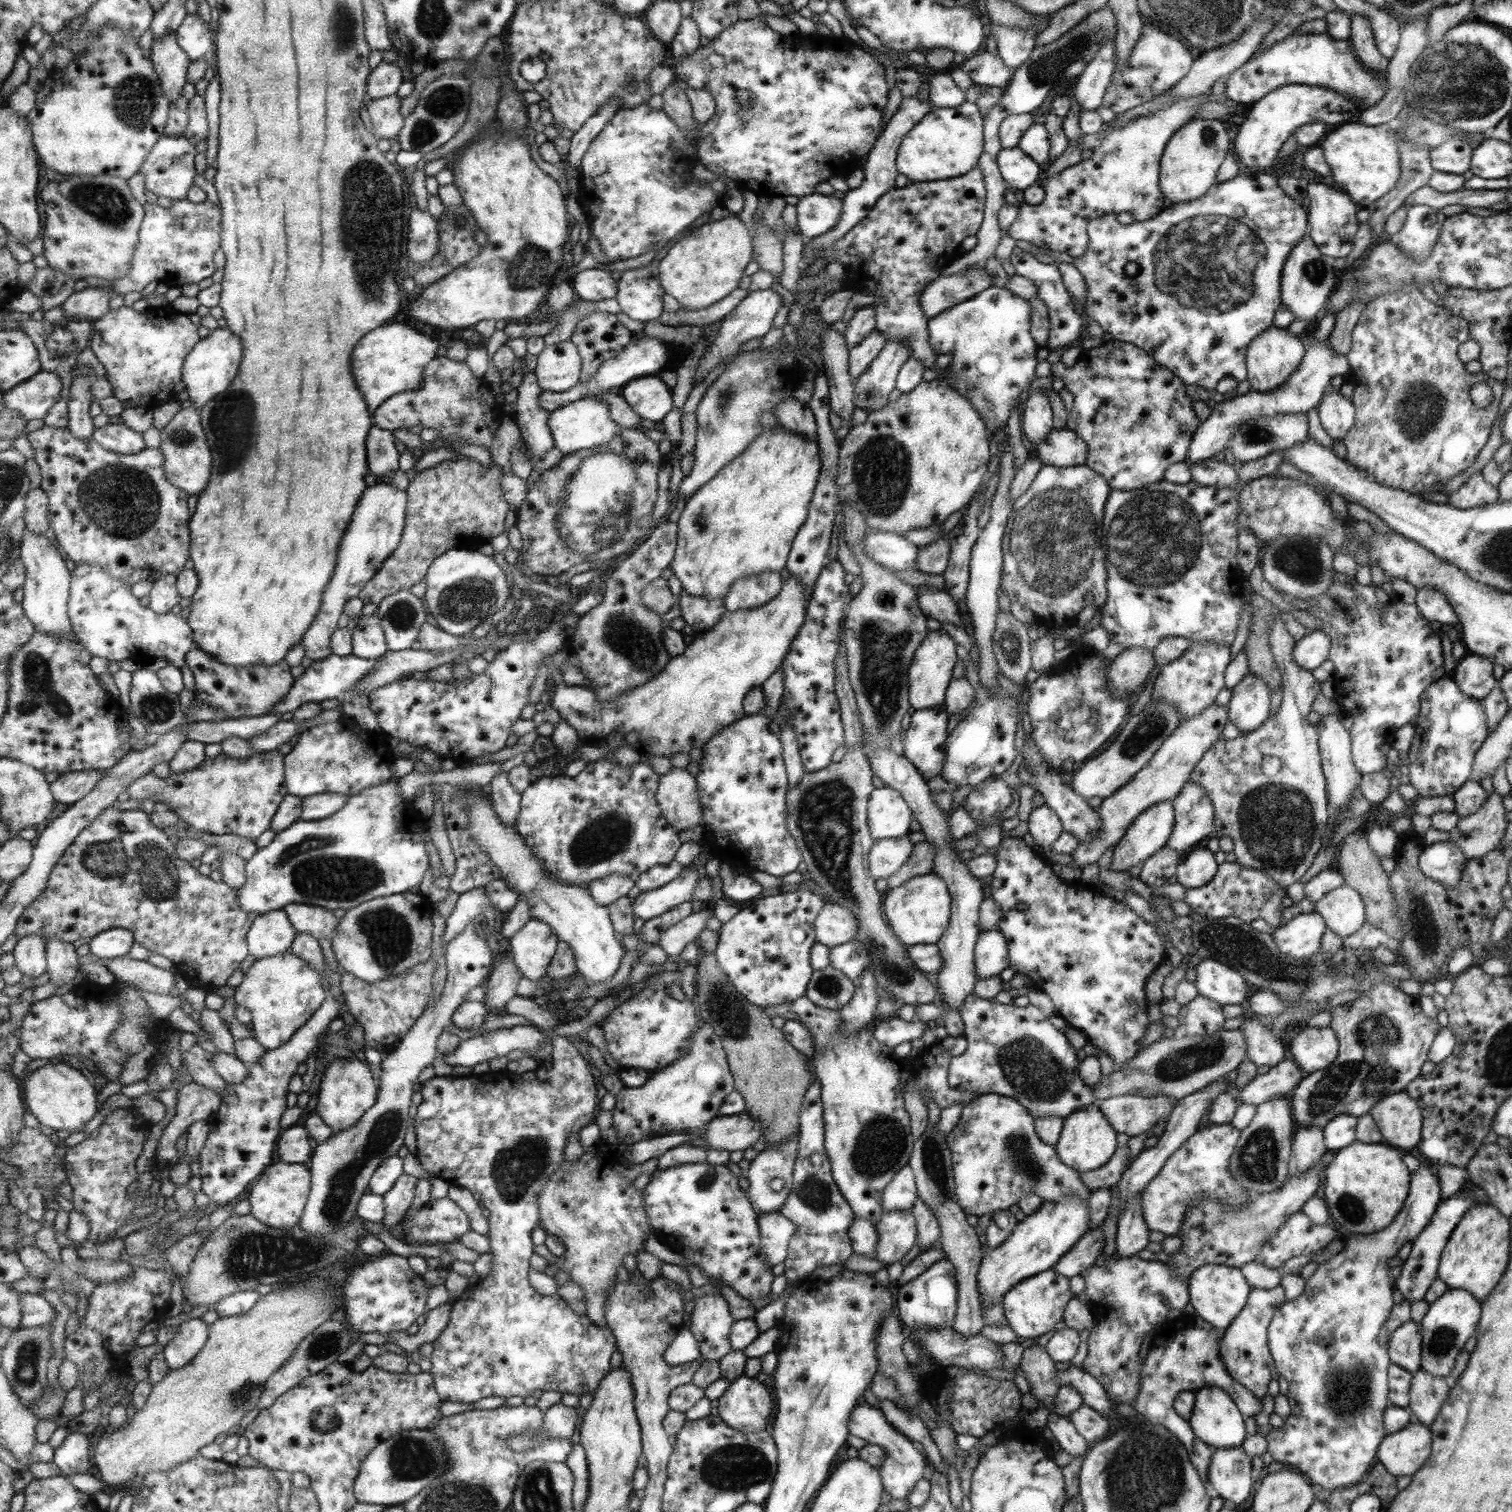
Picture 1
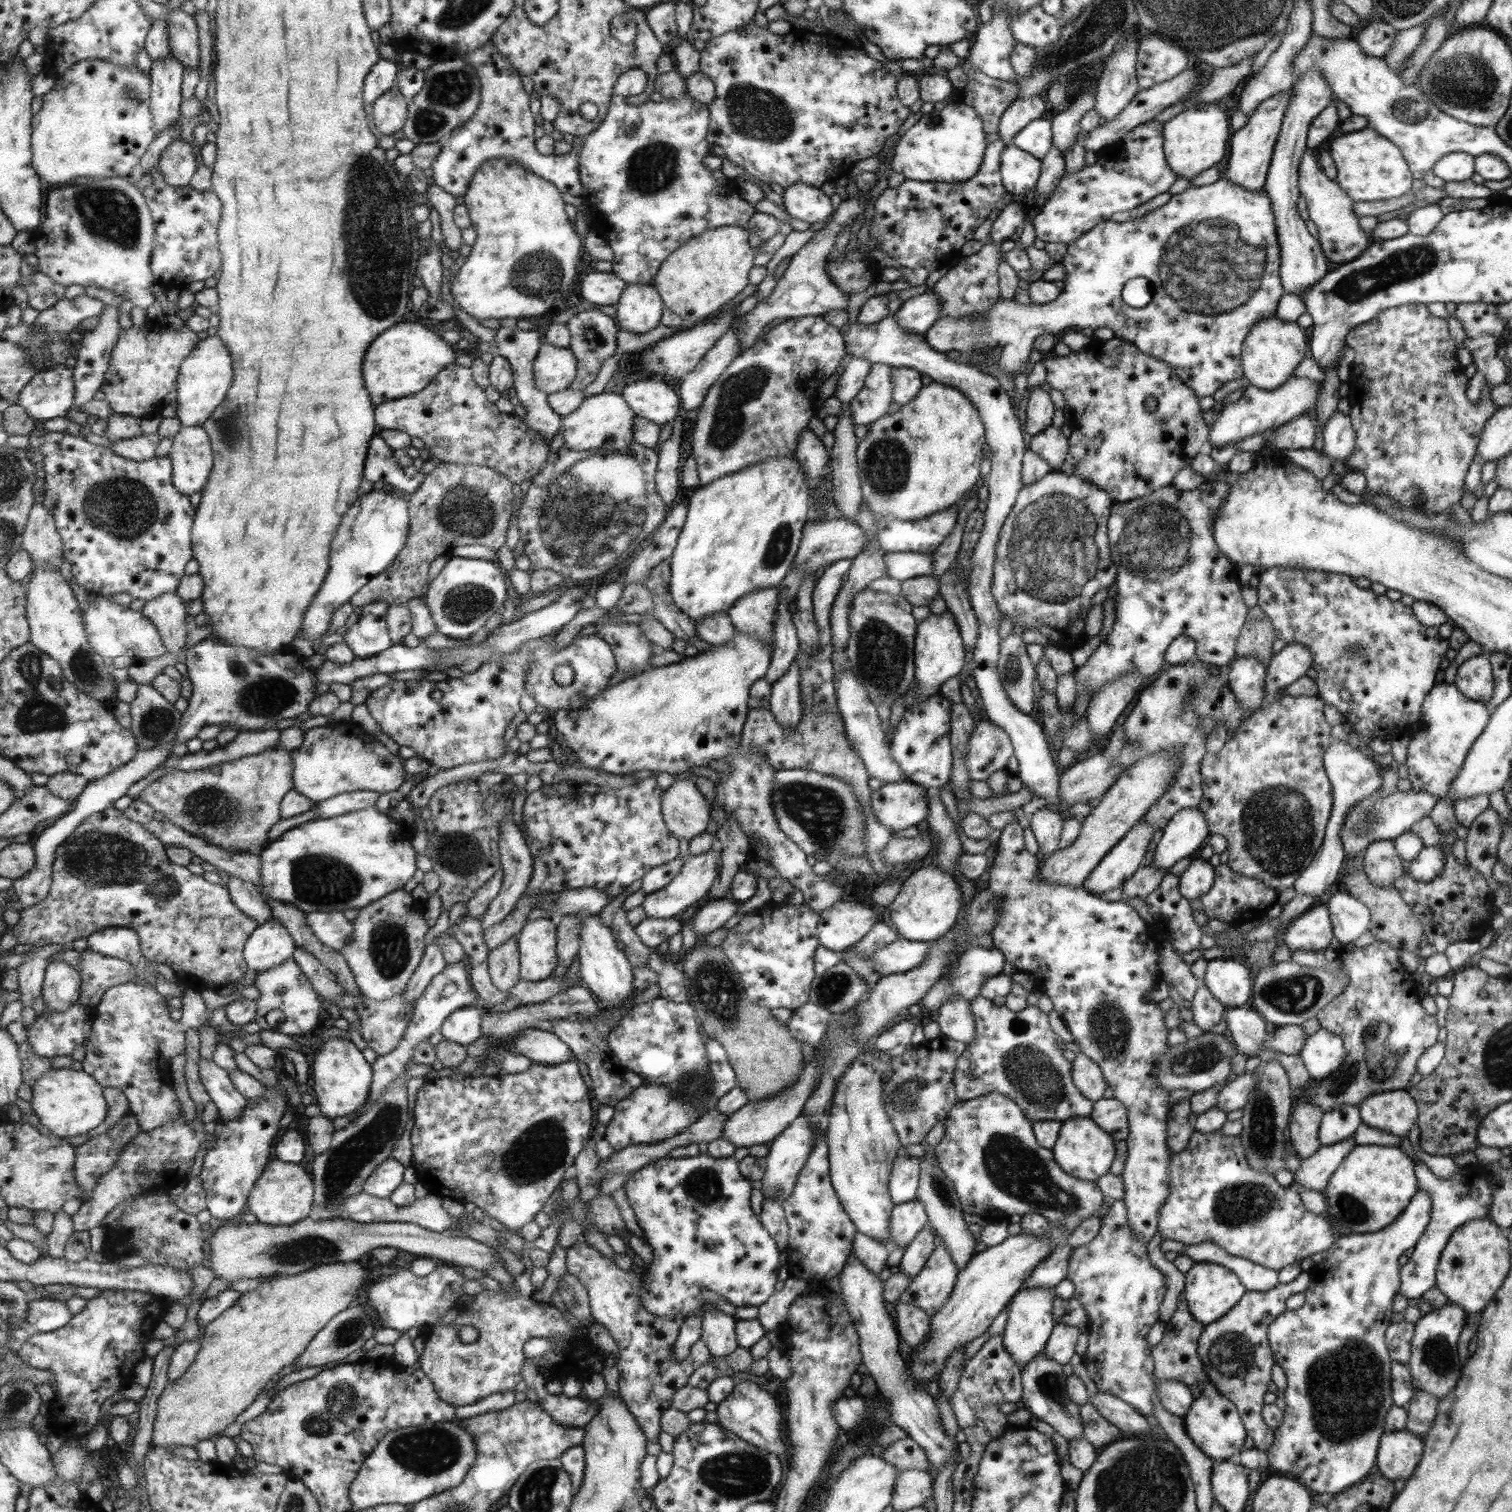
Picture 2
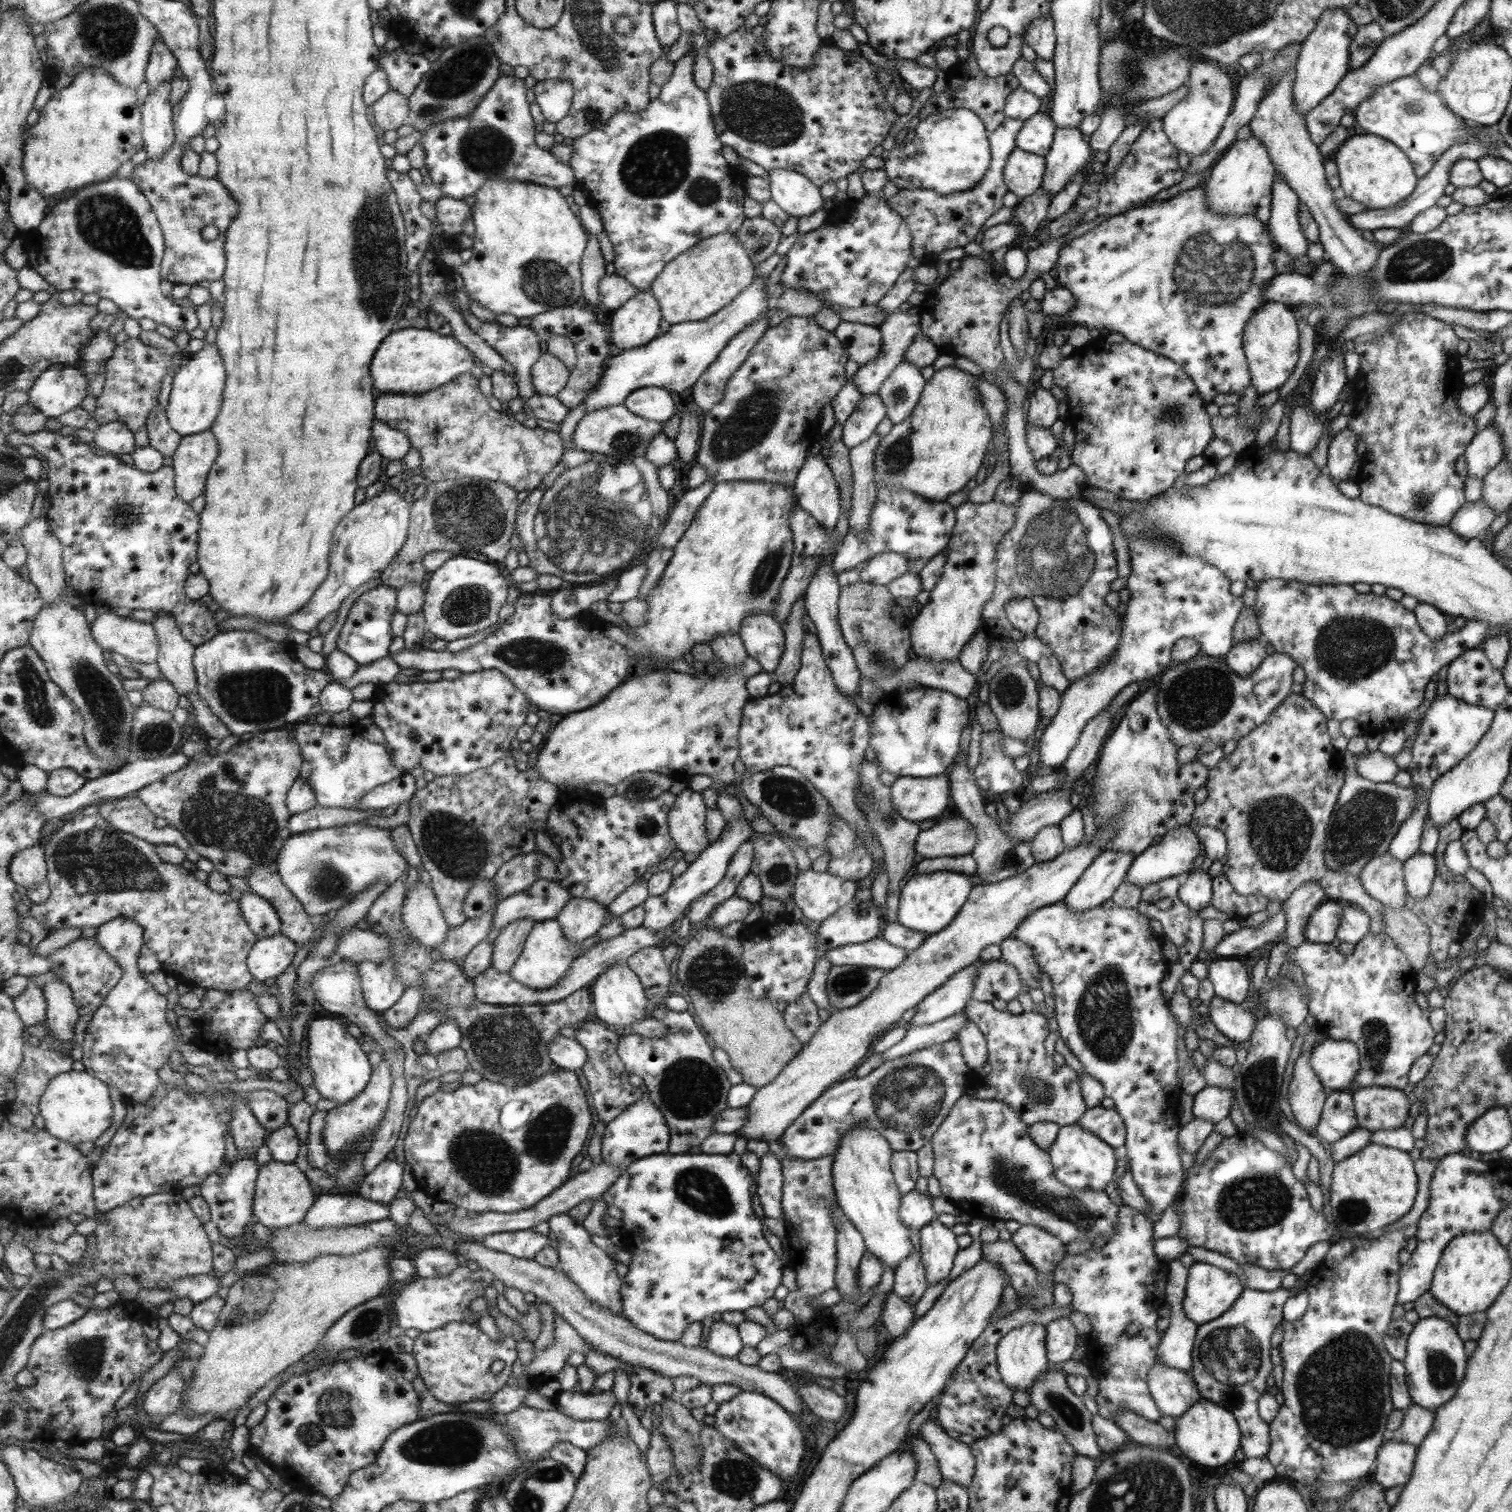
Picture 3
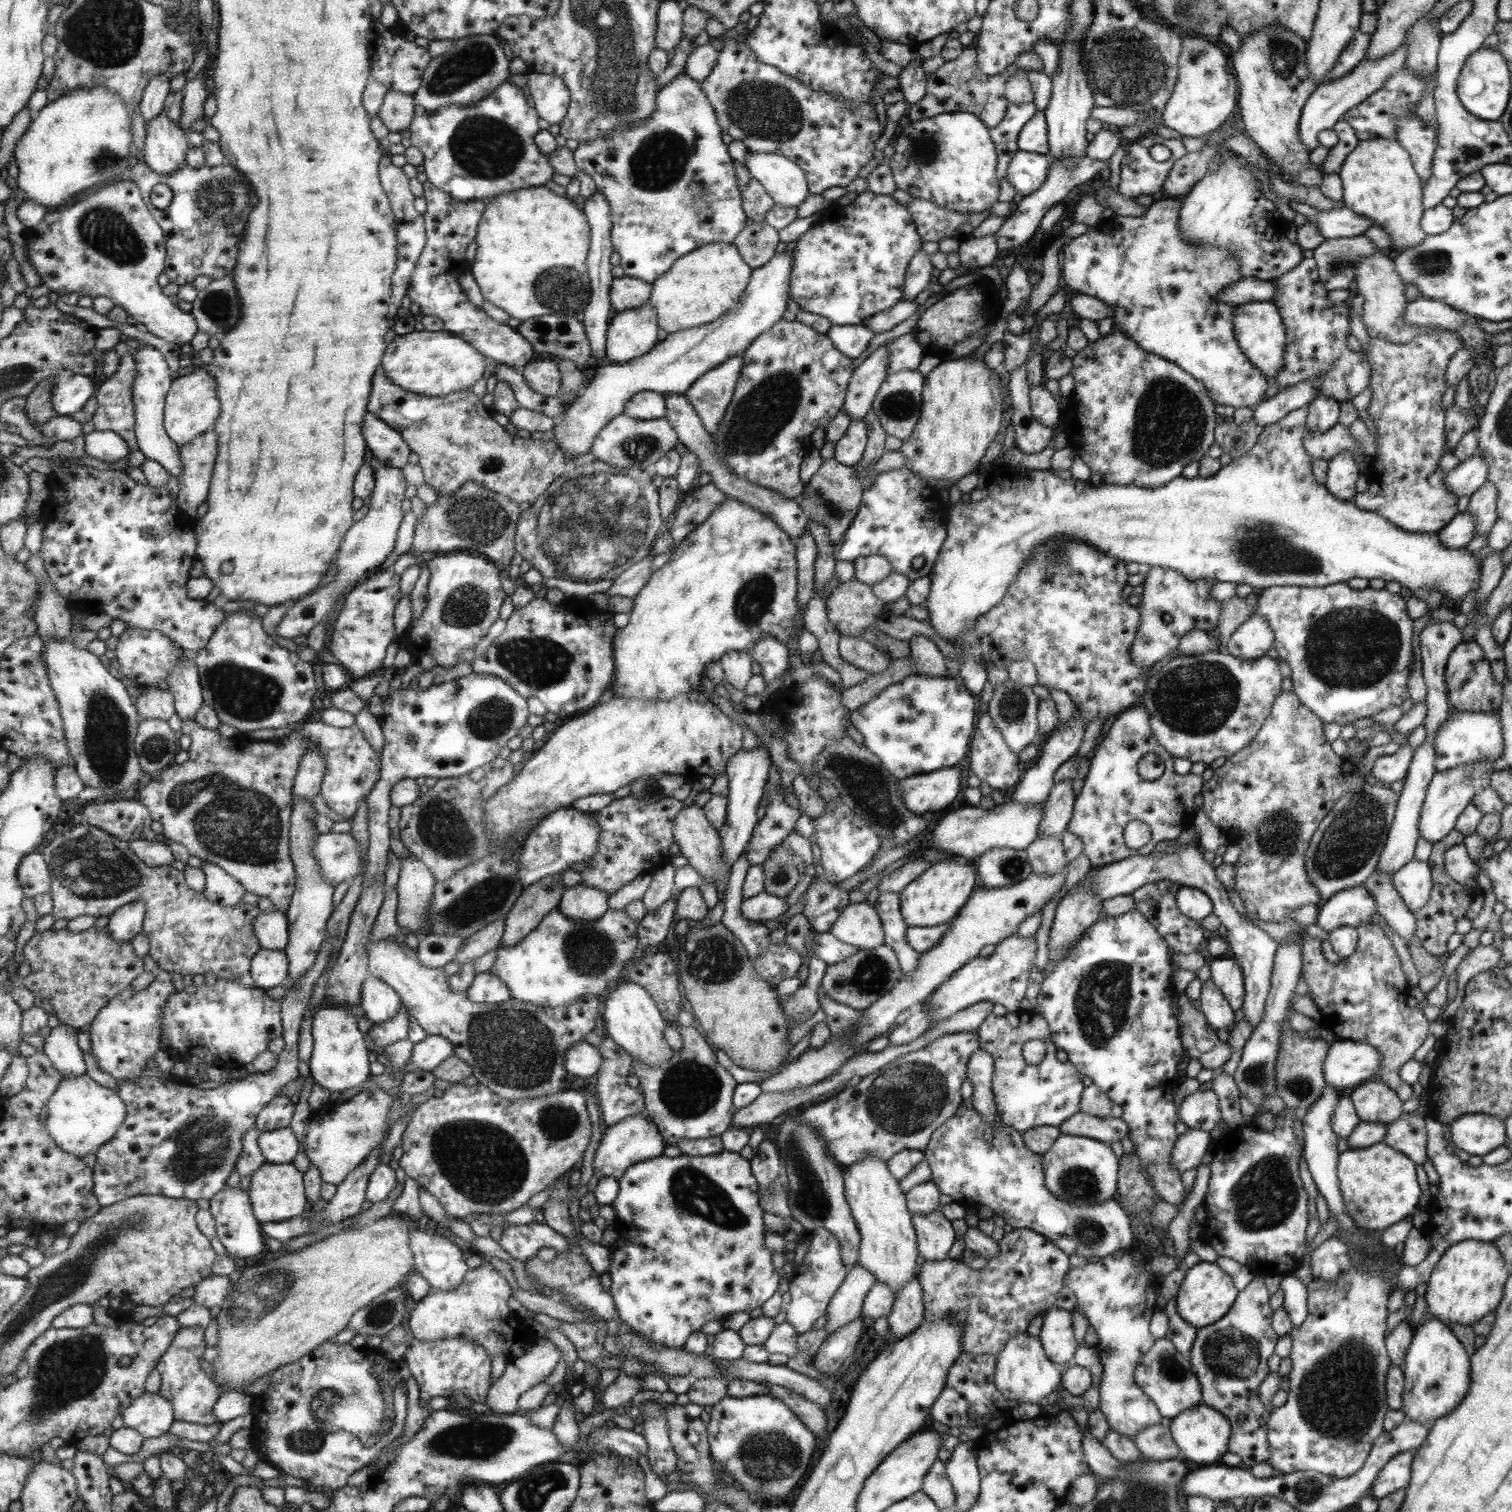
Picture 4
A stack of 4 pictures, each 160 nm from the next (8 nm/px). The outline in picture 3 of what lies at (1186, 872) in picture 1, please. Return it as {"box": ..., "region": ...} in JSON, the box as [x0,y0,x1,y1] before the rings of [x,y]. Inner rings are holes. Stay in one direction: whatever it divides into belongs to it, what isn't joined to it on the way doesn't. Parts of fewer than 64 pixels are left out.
{"box":[1178,872,1213,912],"region":[[[1191,872],[1180,880],[1178,899],[1189,910],[1199,912],[1209,906],[1212,896],[1213,878],[1207,872]]]}

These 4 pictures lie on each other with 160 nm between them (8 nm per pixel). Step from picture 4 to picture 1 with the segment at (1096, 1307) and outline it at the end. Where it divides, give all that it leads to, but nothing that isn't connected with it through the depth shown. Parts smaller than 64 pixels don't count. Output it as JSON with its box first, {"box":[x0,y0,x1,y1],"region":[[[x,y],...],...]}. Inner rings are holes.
{"box":[1078,1248,1189,1405],"region":[[[1102,1248],[1091,1268],[1078,1275],[1083,1279],[1085,1288],[1082,1293],[1096,1320],[1088,1332],[1087,1353],[1081,1368],[1099,1381],[1114,1403],[1131,1405],[1139,1394],[1144,1359],[1139,1357],[1141,1340],[1157,1324],[1157,1320],[1165,1318],[1169,1307],[1189,1310],[1187,1281],[1175,1277],[1161,1261],[1147,1262],[1137,1255],[1123,1258],[1115,1252],[1108,1257]]]}

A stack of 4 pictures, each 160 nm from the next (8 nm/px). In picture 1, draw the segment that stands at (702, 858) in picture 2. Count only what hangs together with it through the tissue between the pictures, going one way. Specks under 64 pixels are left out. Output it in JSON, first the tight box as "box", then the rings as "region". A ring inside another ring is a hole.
{"box":[634,867,699,921],"region":[[[687,867],[673,882],[657,890],[642,892],[634,900],[636,916],[648,921],[665,914],[685,901],[695,900],[694,892],[699,884],[699,877],[698,868]]]}

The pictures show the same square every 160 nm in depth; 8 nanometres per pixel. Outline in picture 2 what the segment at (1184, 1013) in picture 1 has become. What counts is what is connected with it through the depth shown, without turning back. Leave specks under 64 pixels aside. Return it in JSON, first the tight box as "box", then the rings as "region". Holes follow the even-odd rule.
{"box":[1191,982,1225,1032],"region":[[[1199,982],[1193,999],[1191,1000],[1191,1008],[1193,1024],[1198,1026],[1203,1032],[1208,1032],[1215,1024],[1222,1020],[1225,1008],[1206,986]]]}

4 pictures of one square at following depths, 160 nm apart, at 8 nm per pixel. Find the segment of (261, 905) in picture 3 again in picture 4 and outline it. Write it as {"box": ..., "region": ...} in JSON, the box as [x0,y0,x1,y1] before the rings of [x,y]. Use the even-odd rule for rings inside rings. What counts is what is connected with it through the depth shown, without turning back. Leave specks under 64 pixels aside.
{"box":[255,907,290,951],"region":[[[276,907],[269,913],[261,913],[255,923],[255,934],[266,950],[285,951],[290,940],[290,924],[286,913]]]}

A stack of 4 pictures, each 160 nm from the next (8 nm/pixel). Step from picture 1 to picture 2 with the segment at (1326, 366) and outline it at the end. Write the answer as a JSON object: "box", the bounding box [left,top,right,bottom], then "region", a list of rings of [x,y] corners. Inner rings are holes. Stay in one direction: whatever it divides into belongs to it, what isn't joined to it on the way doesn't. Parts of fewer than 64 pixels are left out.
{"box":[1208,378,1317,448],"region":[[[1290,378],[1283,386],[1275,390],[1264,391],[1259,387],[1247,385],[1242,388],[1242,395],[1237,401],[1225,404],[1218,412],[1217,420],[1212,424],[1208,448],[1217,446],[1229,446],[1240,439],[1253,434],[1263,434],[1277,426],[1281,426],[1300,414],[1306,413],[1316,402],[1317,388],[1315,381]]]}

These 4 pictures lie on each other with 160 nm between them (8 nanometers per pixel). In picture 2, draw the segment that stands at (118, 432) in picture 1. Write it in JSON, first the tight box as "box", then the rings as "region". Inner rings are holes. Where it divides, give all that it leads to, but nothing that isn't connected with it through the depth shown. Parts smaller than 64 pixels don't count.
{"box":[103,432,162,462],"region":[[[157,432],[125,440],[110,440],[108,436],[103,436],[111,443],[111,450],[115,450],[115,454],[136,462],[145,462],[155,458],[155,452],[157,452],[162,439]]]}

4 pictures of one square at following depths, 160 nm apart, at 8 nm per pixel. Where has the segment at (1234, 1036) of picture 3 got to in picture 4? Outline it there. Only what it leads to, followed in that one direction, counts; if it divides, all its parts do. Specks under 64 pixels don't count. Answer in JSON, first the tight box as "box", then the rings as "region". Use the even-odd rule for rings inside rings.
{"box":[1198,979,1234,1032],"region":[[[1209,979],[1202,983],[1198,1000],[1201,1003],[1199,1011],[1212,1029],[1222,1028],[1227,1032],[1231,1030],[1227,1029],[1227,1026],[1231,1024],[1234,1017],[1234,1008],[1223,999],[1221,992]]]}

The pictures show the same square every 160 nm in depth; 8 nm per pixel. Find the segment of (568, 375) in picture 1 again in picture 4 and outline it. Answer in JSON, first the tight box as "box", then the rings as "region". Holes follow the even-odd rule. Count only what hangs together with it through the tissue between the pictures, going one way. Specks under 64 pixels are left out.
{"box":[522,360,562,397],"region":[[[533,360],[522,372],[535,392],[548,397],[557,397],[562,390],[562,371],[558,360]]]}

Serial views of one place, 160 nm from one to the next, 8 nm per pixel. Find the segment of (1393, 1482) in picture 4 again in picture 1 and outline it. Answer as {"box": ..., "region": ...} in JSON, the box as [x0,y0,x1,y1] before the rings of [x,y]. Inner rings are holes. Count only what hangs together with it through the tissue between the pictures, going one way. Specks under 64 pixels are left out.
{"box":[1378,1423,1433,1477],"region":[[[1421,1423],[1407,1424],[1402,1430],[1383,1438],[1382,1445],[1378,1447],[1378,1462],[1395,1477],[1412,1476],[1430,1457],[1432,1444],[1433,1436],[1431,1436],[1430,1428]]]}

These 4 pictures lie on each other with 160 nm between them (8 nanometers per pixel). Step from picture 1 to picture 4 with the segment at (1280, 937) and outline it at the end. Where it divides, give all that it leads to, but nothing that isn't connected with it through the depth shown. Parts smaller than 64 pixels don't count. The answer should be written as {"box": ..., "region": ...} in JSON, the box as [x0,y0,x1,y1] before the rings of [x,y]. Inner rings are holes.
{"box":[1314,884,1377,932],"region":[[[1362,884],[1335,893],[1319,906],[1314,924],[1325,932],[1376,920],[1377,903]]]}

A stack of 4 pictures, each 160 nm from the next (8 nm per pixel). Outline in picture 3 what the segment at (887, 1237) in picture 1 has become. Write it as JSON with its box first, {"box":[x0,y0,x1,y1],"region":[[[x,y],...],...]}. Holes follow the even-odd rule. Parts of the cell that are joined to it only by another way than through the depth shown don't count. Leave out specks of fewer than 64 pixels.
{"box":[898,1189,935,1236],"region":[[[911,1189],[909,1193],[902,1194],[898,1214],[901,1216],[902,1221],[906,1223],[907,1228],[911,1230],[913,1236],[922,1226],[935,1219],[929,1197],[920,1194],[915,1189]]]}

